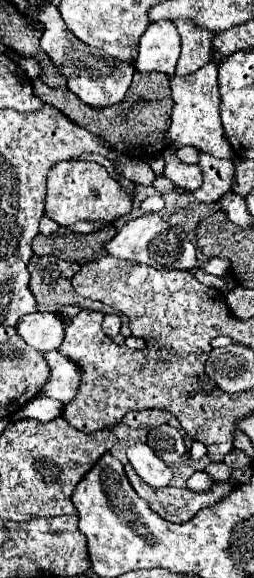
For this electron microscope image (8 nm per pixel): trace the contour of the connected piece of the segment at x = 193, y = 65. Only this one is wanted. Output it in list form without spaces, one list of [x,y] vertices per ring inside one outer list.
[[[175,19],[173,23],[181,35],[181,55],[175,75],[183,77],[195,73],[213,59],[213,33],[189,23],[187,19]]]

